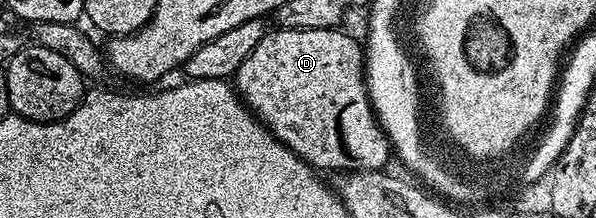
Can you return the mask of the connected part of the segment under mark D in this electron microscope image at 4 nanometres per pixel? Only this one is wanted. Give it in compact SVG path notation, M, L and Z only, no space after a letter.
M278 28L267 32L260 43L257 44L253 52L245 57L244 63L237 68L233 75L233 85L235 93L243 99L243 105L255 115L258 121L262 122L271 131L276 140L283 146L287 146L291 151L307 162L316 171L331 170L330 172L342 172L345 170L382 170L388 164L387 157L392 157L393 151L391 142L383 127L379 124L379 119L375 116L375 110L371 106L371 98L367 95L367 80L365 77L365 50L355 38L350 38L347 34L342 34L342 29L332 28L330 30L281 30Z

